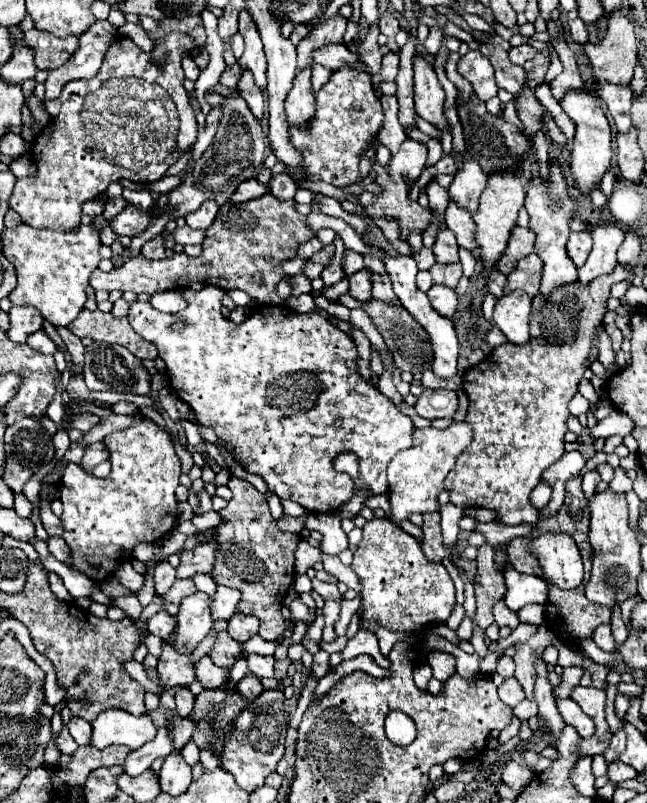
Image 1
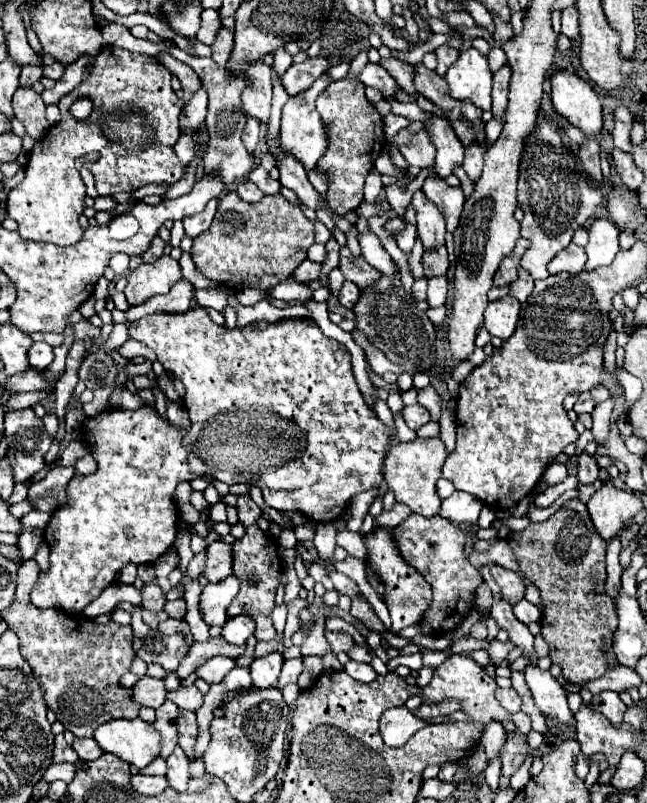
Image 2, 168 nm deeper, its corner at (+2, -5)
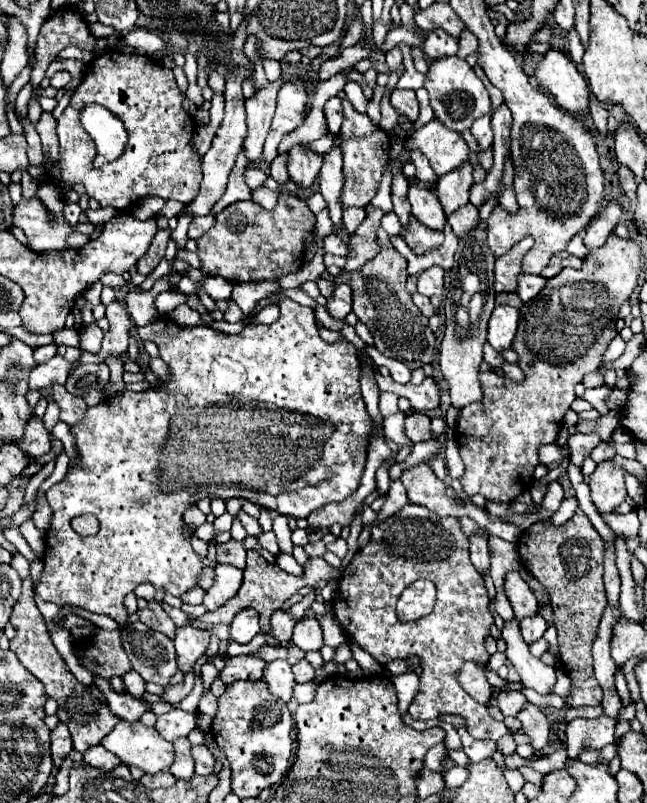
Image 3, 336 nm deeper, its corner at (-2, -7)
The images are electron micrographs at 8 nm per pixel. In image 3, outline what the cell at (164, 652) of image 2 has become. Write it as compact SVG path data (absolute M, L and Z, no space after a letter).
M142 621L122 629L122 645L132 661L132 669L136 669L144 681L166 687L168 679L178 671L172 639L148 629Z

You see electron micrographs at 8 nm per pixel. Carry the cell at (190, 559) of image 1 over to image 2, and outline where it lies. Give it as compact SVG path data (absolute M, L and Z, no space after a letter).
M216 541L208 547L208 559L202 573L210 583L222 581L232 575L232 545Z

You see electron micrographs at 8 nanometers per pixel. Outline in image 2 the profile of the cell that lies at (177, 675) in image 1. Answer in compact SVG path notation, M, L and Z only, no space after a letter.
M142 677L132 689L132 699L142 707L158 709L166 701L164 681L154 677Z

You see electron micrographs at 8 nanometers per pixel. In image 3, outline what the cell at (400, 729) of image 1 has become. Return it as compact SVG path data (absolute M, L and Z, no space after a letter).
M402 673L392 677L392 683L396 685L396 691L398 691L398 711L404 717L414 695L420 689L420 677L416 673Z

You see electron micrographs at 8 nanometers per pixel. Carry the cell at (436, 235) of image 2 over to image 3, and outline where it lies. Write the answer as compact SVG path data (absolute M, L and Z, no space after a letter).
M410 187L408 199L412 203L412 215L424 227L428 227L432 231L444 231L446 215L444 215L444 209L440 207L440 199L436 199L434 191Z

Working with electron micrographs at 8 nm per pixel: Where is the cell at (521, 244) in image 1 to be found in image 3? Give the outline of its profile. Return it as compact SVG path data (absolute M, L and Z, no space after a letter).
M526 237L522 241L518 241L516 245L512 245L512 249L498 257L496 259L496 281L494 281L494 291L500 293L500 291L516 291L518 287L518 275L522 273L520 269L520 263L522 263L522 257L532 249L534 245L534 239L532 237Z

